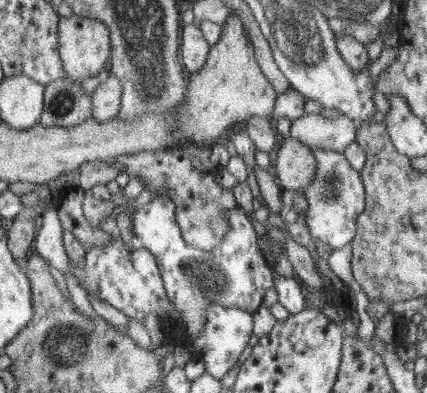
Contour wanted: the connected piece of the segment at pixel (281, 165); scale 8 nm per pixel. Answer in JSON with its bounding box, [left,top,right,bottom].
[274,136,318,190]

